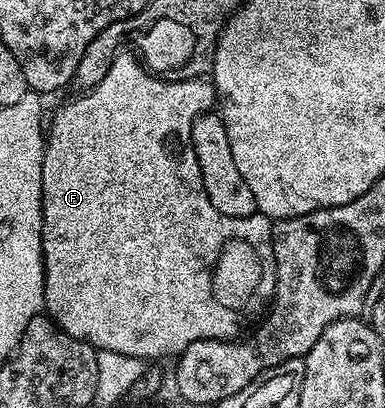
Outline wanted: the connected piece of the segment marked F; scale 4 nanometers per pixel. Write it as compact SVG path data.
M120 52L112 60L112 68L108 68L108 76L104 76L104 80L100 80L100 84L96 84L92 89L79 93L79 98L74 98L71 102L66 102L54 114L54 119L49 119L48 133L46 136L46 151L44 152L44 172L42 173L42 255L44 256L44 268L46 269L46 283L44 284L44 296L46 304L45 313L57 322L58 327L64 332L68 332L68 336L78 338L82 342L86 342L95 350L111 350L112 352L120 352L124 356L132 356L133 358L145 358L153 360L153 358L166 358L177 356L184 352L184 348L188 348L188 344L196 344L196 340L234 340L239 337L238 334L258 313L265 311L271 305L274 297L274 285L276 284L276 260L274 259L274 245L272 244L271 219L264 214L256 213L247 218L236 219L232 216L224 216L212 206L211 200L208 198L208 192L204 188L204 180L201 179L200 164L197 163L196 152L193 150L193 141L190 138L190 129L193 122L200 117L201 114L213 111L216 106L216 91L214 83L210 80L202 78L179 78L175 77L174 82L169 82L166 78L157 78L141 61L137 62L133 58L133 53Z

